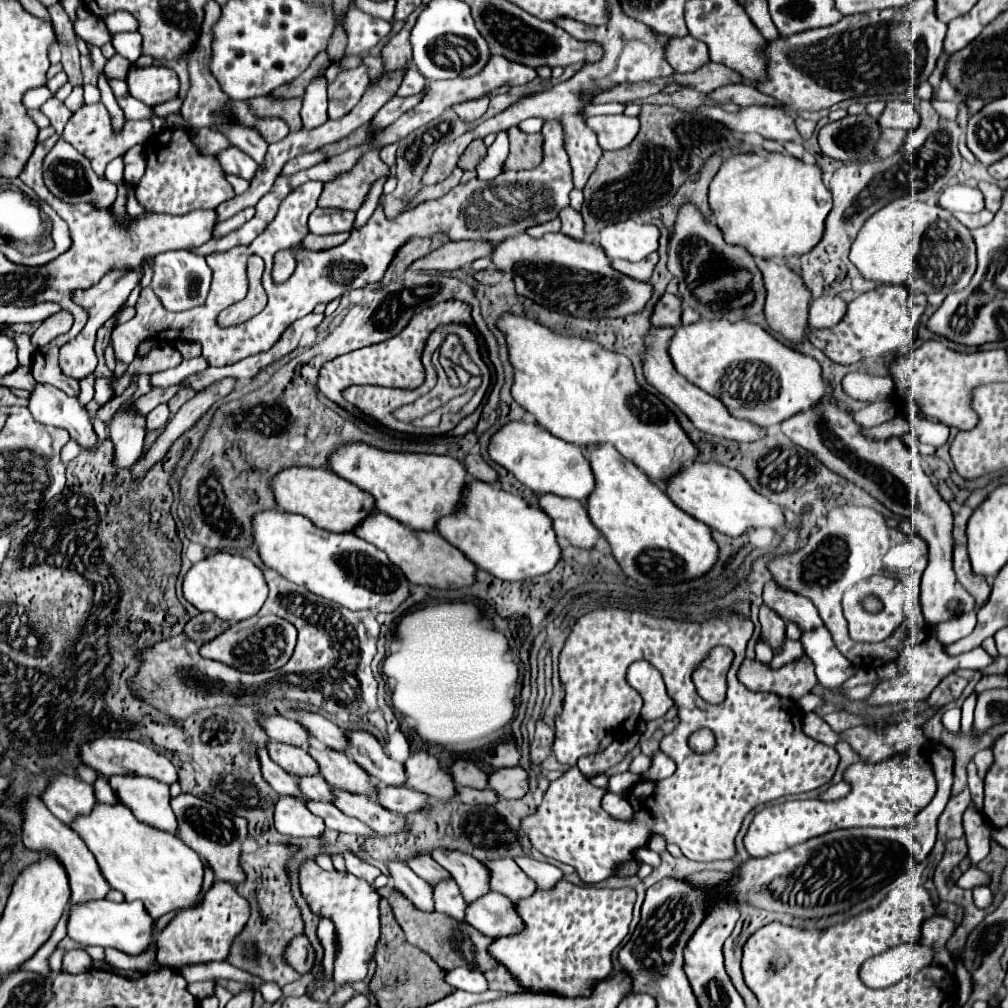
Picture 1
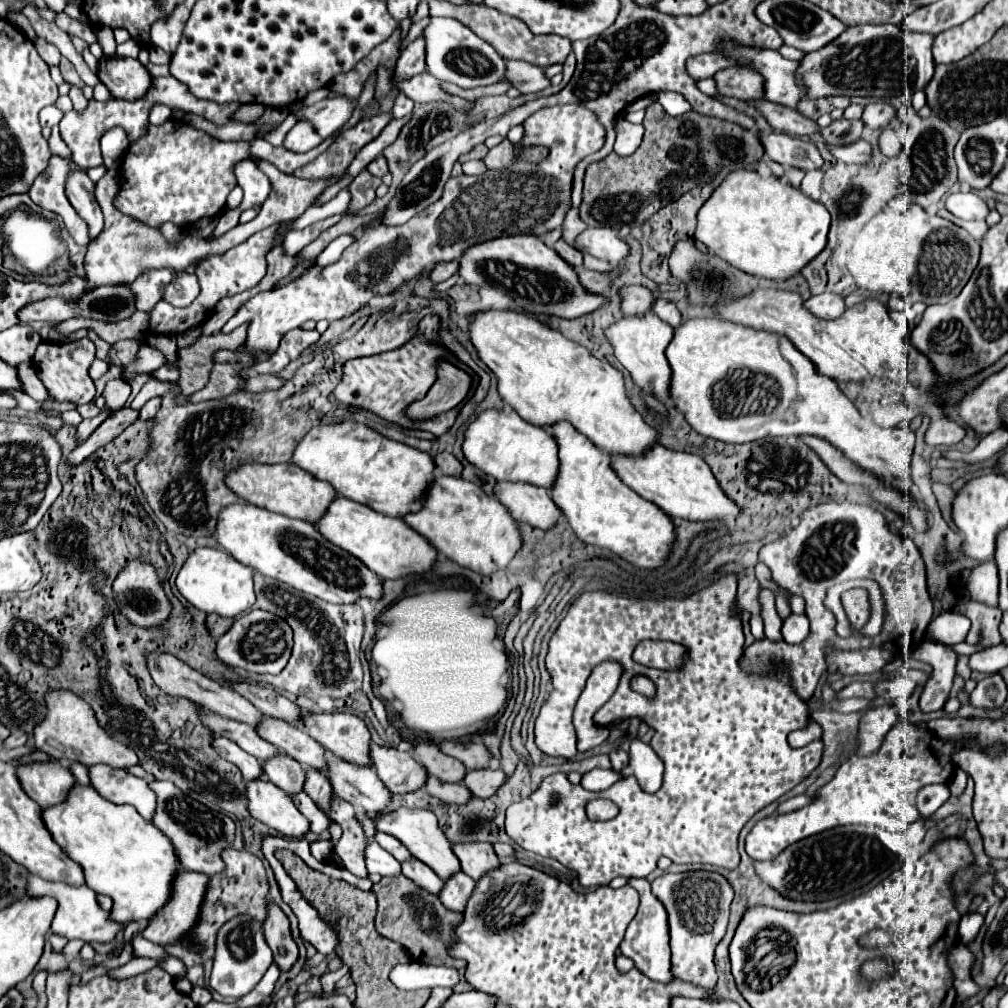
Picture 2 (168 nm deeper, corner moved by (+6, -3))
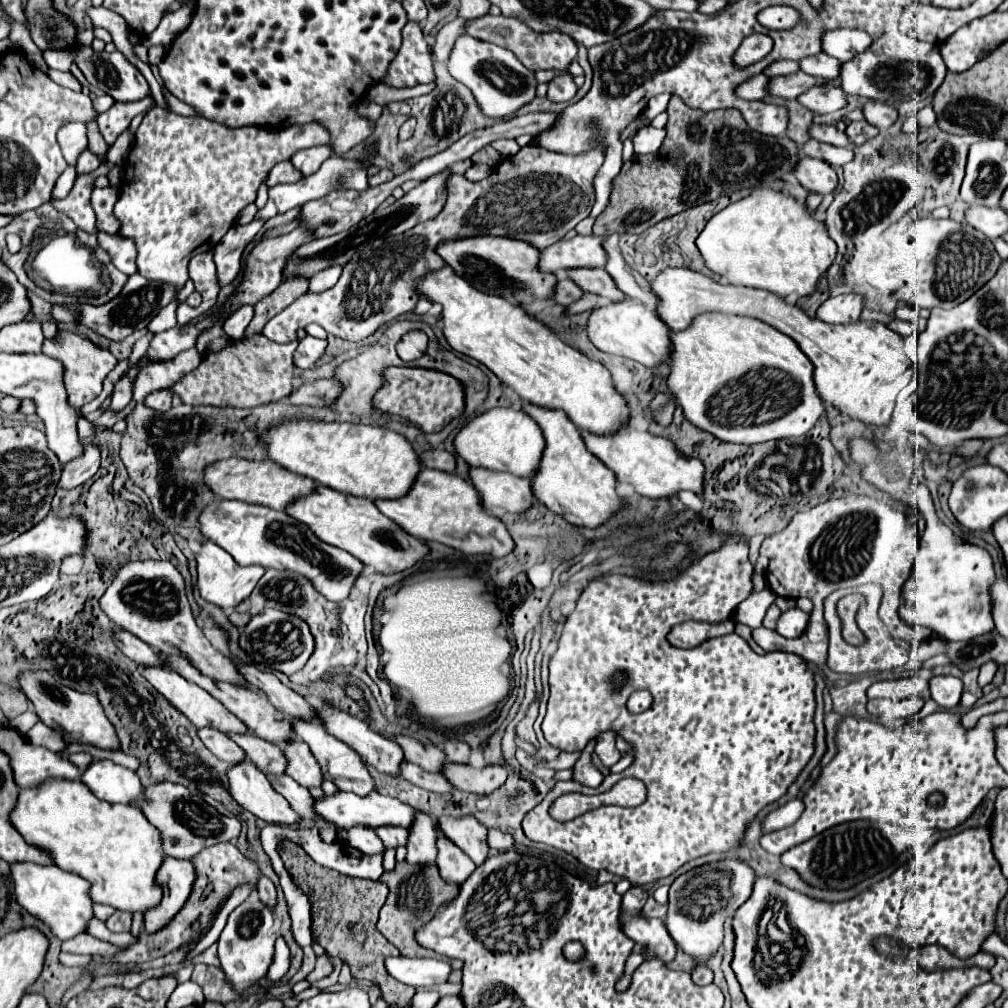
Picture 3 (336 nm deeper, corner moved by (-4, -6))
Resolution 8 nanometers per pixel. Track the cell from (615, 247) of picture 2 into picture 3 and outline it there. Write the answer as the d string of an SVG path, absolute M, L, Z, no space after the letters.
M577 235L569 241L561 239L559 243L543 249L541 253L541 271L555 273L561 267L605 267L607 253L603 249L605 237L597 235Z

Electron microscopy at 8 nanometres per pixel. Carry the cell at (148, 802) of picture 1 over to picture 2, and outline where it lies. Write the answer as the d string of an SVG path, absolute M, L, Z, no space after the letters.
M95 764L89 768L91 786L113 804L131 804L145 818L151 820L155 814L155 794L149 790L147 782L129 774L123 768L109 768L105 764Z

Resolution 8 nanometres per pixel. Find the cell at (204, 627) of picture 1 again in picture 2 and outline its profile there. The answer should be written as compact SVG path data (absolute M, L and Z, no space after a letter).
M209 614L209 616L207 616L207 628L209 628L209 632L211 632L213 638L223 636L223 634L231 628L231 624L233 624L231 618L223 618L223 616L219 618L219 616L215 616L215 614Z

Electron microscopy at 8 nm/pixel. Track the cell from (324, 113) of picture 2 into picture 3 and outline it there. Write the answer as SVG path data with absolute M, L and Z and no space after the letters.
M161 107L151 109L137 133L133 149L127 155L123 165L123 183L119 201L115 203L115 217L121 221L121 235L127 235L137 245L137 273L145 279L163 281L175 287L175 297L167 307L163 307L157 317L149 323L151 333L161 333L177 327L175 309L179 305L177 297L189 279L187 263L193 255L201 253L201 249L213 249L229 227L235 223L239 211L255 201L257 189L271 167L279 161L291 159L291 155L299 149L313 145L327 145L331 139L327 127L319 121L311 121L305 125L291 125L287 129L267 129L267 127L241 127L229 129L221 123L209 121L205 117L183 117L175 113L165 113Z

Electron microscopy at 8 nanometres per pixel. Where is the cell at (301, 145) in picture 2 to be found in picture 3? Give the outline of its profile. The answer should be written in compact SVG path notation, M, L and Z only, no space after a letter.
M317 145L317 147L307 147L307 149L301 149L297 151L293 157L291 157L291 163L303 173L303 175L311 175L315 173L321 163L331 155L331 147L329 145Z

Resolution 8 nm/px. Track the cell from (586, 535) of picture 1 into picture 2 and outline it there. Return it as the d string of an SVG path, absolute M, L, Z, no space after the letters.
M497 482L493 490L495 498L511 512L517 522L527 522L543 530L555 526L561 516L547 488L521 482Z

